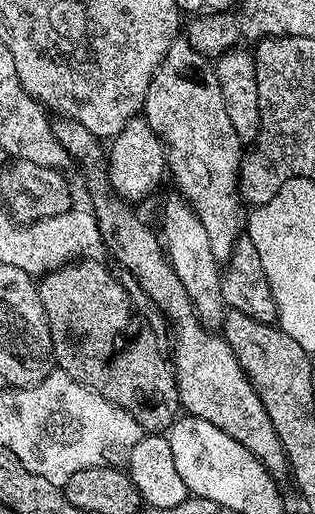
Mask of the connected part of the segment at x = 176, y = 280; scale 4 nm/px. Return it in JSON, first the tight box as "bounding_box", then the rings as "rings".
{"bounding_box":[51,117,288,477],"rings":[[[66,117],[56,118],[52,122],[51,128],[57,137],[57,141],[61,141],[61,149],[65,149],[65,153],[74,162],[76,159],[91,174],[91,204],[89,204],[89,207],[95,220],[99,222],[99,237],[105,251],[107,247],[108,253],[139,282],[140,289],[171,318],[171,355],[169,351],[169,363],[173,368],[180,408],[188,416],[201,418],[204,421],[209,421],[212,425],[217,425],[217,428],[221,429],[223,433],[227,433],[229,437],[233,437],[234,441],[240,442],[245,449],[253,453],[270,471],[271,475],[279,477],[282,471],[284,474],[288,470],[287,455],[283,452],[281,441],[273,429],[273,421],[269,421],[269,413],[265,413],[265,405],[261,405],[261,397],[253,389],[250,381],[247,380],[247,374],[241,369],[241,365],[237,361],[233,349],[227,344],[227,340],[223,338],[222,334],[201,325],[201,321],[195,315],[193,301],[189,301],[189,293],[185,293],[185,285],[181,285],[181,277],[177,277],[177,273],[171,268],[171,260],[167,257],[160,236],[156,232],[154,235],[151,232],[150,225],[145,220],[138,219],[130,211],[132,208],[124,205],[120,197],[112,190],[108,183],[105,147],[99,144],[102,143],[100,136],[89,133],[89,129],[85,129],[85,125]]]}

